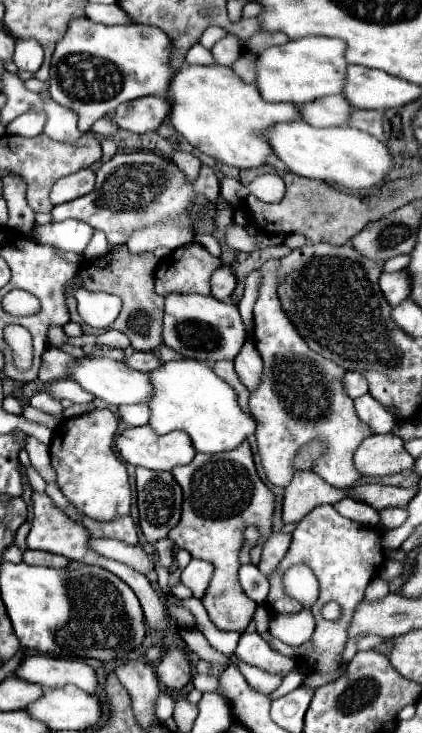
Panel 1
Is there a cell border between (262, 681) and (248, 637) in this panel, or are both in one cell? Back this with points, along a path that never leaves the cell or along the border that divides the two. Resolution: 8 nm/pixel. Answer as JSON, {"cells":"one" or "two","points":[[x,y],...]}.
{"cells":"two","points":[[235,653],[236,657],[240,658],[240,661],[246,662],[248,665],[258,666],[263,670],[268,670],[270,674],[281,674],[284,678]]}

